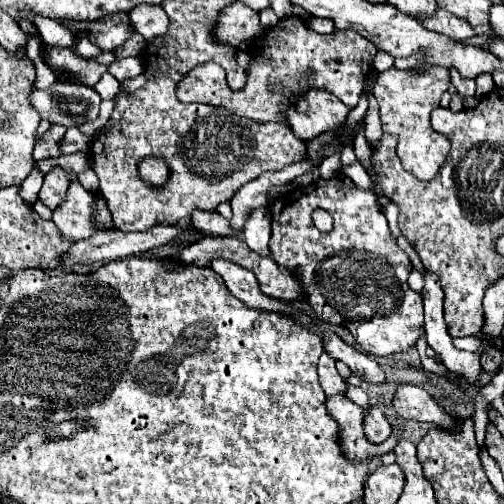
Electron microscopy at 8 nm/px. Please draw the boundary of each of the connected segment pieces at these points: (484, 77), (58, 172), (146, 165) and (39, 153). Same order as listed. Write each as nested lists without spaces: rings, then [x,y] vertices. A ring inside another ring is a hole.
[[[481,74],[481,76],[475,78],[475,82],[477,82],[477,96],[479,96],[479,98],[487,96],[487,92],[495,88],[495,82],[493,82],[491,74]]]
[[[55,168],[55,170],[51,170],[45,176],[43,186],[39,190],[39,200],[49,210],[57,210],[61,206],[61,202],[65,202],[67,190],[69,190],[69,176],[67,176],[67,172],[61,170],[61,168]]]
[[[143,160],[141,162],[141,174],[145,176],[145,180],[149,182],[159,182],[159,184],[165,184],[165,178],[167,178],[167,164],[161,164],[161,160]]]
[[[51,126],[37,142],[33,150],[33,160],[49,158],[49,156],[59,156],[59,140],[65,134],[65,126]]]

